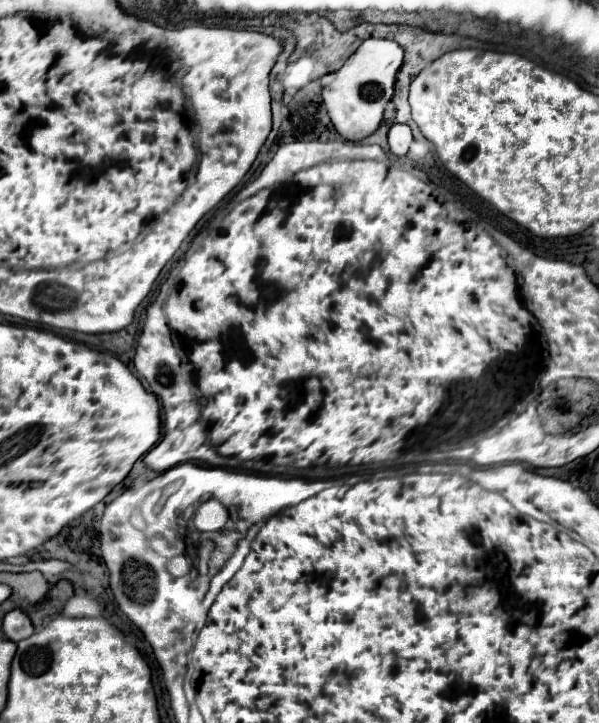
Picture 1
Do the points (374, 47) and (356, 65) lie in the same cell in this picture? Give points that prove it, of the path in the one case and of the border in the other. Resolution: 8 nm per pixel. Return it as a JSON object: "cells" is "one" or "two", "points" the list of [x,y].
{"cells":"one","points":[[367,59]]}

